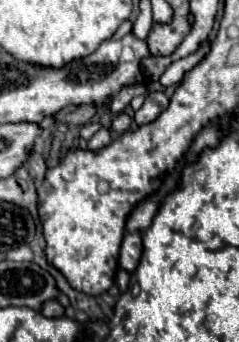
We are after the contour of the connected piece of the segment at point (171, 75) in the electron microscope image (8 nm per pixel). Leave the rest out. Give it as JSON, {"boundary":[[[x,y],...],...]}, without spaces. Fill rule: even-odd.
{"boundary":[[[210,43],[202,45],[196,53],[192,53],[192,55],[188,55],[188,57],[184,57],[184,59],[180,59],[180,61],[174,61],[174,63],[164,71],[164,75],[160,77],[160,83],[162,83],[164,87],[170,87],[170,85],[180,83],[180,81],[182,81],[182,77],[184,77],[184,73],[186,73],[188,69],[192,69],[194,65],[198,65],[198,63],[200,63],[200,59],[204,57],[204,53],[208,53],[208,45],[210,45]]]}

